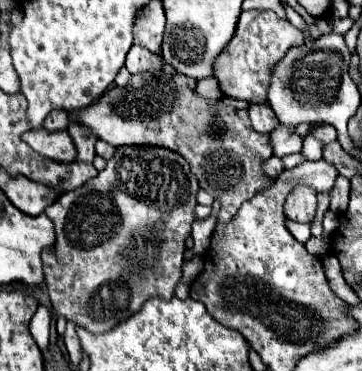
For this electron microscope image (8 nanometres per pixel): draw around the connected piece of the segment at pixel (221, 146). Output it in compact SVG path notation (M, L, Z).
M135 73L125 89L111 87L93 105L67 113L71 123L85 125L97 139L113 147L161 145L179 151L191 163L201 189L221 199L219 223L231 221L239 207L265 185L261 165L263 159L273 155L271 137L251 127L247 109L235 109L221 99L197 95L197 79L187 79L187 75L175 73L175 77L155 77L151 73Z

